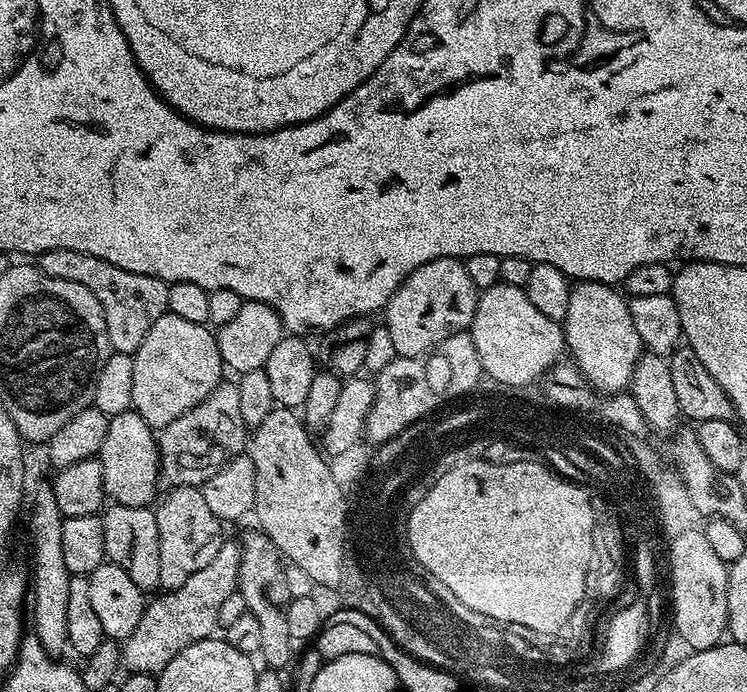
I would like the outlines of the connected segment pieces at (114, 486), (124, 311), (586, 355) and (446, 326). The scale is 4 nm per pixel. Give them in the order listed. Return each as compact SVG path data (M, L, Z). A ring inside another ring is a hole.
M135 410L123 412L109 419L106 439L102 442L98 459L102 466L104 495L109 501L122 506L147 508L157 499L156 487L161 487L162 484L158 436Z
M46 250L38 258L38 267L41 272L50 274L50 278L66 278L66 282L86 286L86 290L98 298L98 306L102 306L106 318L108 346L112 352L135 354L150 326L168 311L169 284L165 280L122 270L122 266L114 266L114 262L94 258L94 254L82 254L82 250Z
M589 280L573 283L570 306L566 309L562 327L567 351L581 362L584 367L582 374L596 392L620 394L631 385L642 345L638 330L634 330L634 318L630 318L628 300L623 291L610 284Z
M451 256L418 266L394 290L390 302L382 310L388 327L388 340L396 356L422 356L439 349L446 338L471 329L478 290L466 274L464 260Z

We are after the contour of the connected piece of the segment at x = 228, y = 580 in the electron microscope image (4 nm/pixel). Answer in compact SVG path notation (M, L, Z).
M232 538L225 539L224 545L214 554L214 558L203 570L197 570L189 580L182 582L182 586L171 590L164 590L157 600L149 599L144 605L142 619L138 621L138 626L130 638L122 642L120 650L120 659L123 667L129 673L147 672L149 674L159 674L170 662L170 658L178 658L186 646L194 646L194 642L209 639L213 635L212 631L218 628L218 609L230 593L237 591L236 583L238 582L238 566L240 565L240 545Z

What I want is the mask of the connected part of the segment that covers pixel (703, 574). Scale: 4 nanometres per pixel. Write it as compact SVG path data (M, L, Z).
M688 528L684 533L678 534L674 538L672 544L669 546L668 550L669 558L669 570L670 575L670 585L672 584L672 620L676 623L676 632L689 644L689 649L701 652L707 648L712 648L714 645L721 643L725 639L728 630L728 611L726 610L726 586L728 585L728 565L722 562L722 558L718 558L718 554L714 554L714 549L710 547L706 542L703 531L694 530Z

